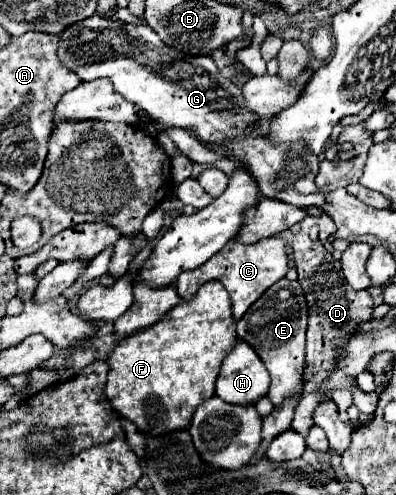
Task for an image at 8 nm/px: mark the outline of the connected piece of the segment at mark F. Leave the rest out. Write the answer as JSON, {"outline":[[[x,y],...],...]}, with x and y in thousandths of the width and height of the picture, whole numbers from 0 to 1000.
{"outline":[[[525,568],[500,584],[490,604],[460,608],[455,616],[429,624],[409,648],[293,693],[273,725],[278,754],[268,802],[303,842],[333,851],[348,871],[384,883],[439,875],[444,867],[475,867],[495,822],[540,798],[540,774],[556,754],[556,737],[596,693],[596,644],[586,640],[586,608],[576,600],[576,588],[566,584],[566,576],[556,576],[556,568]]]}

